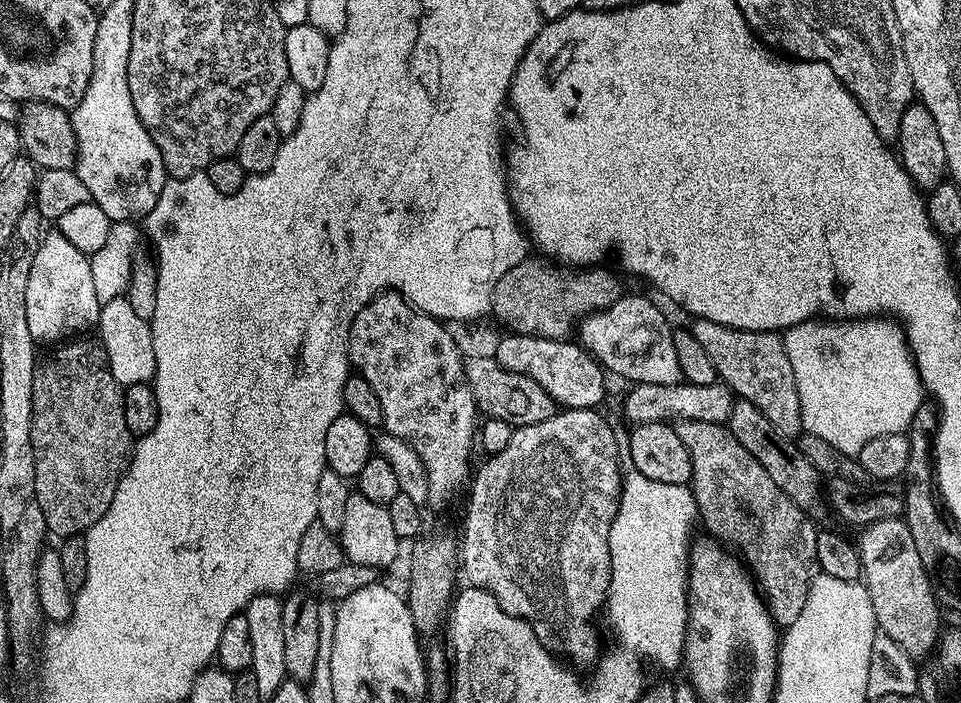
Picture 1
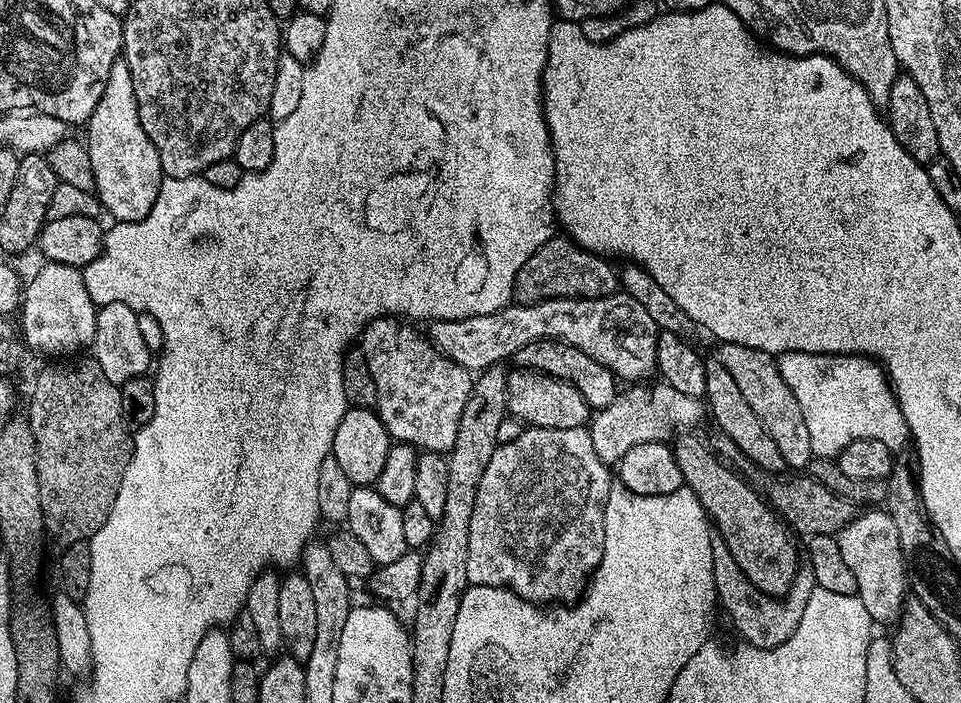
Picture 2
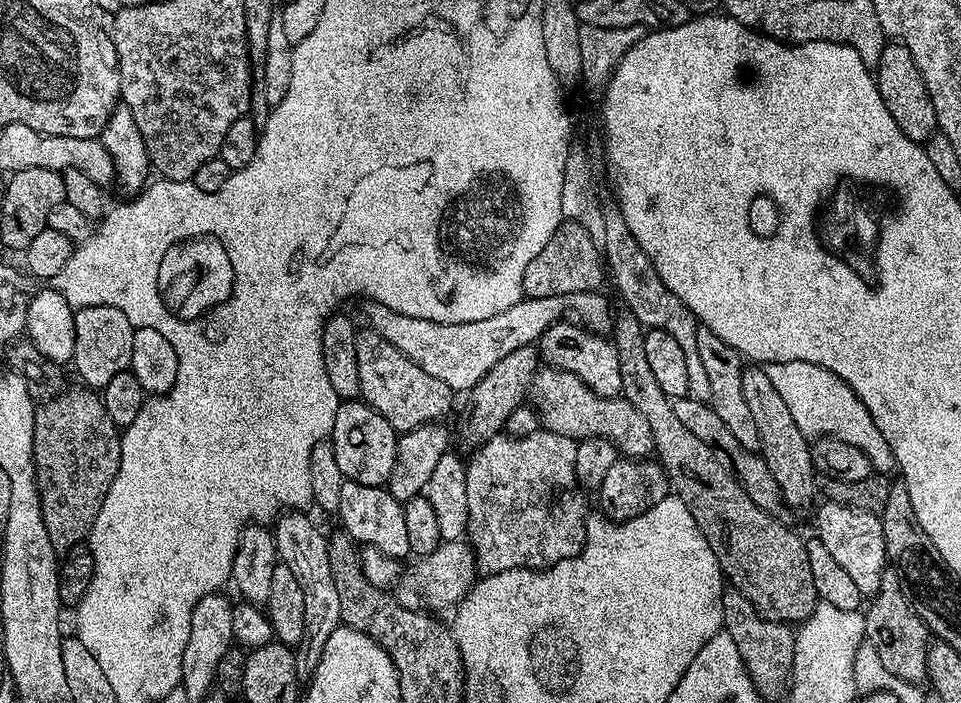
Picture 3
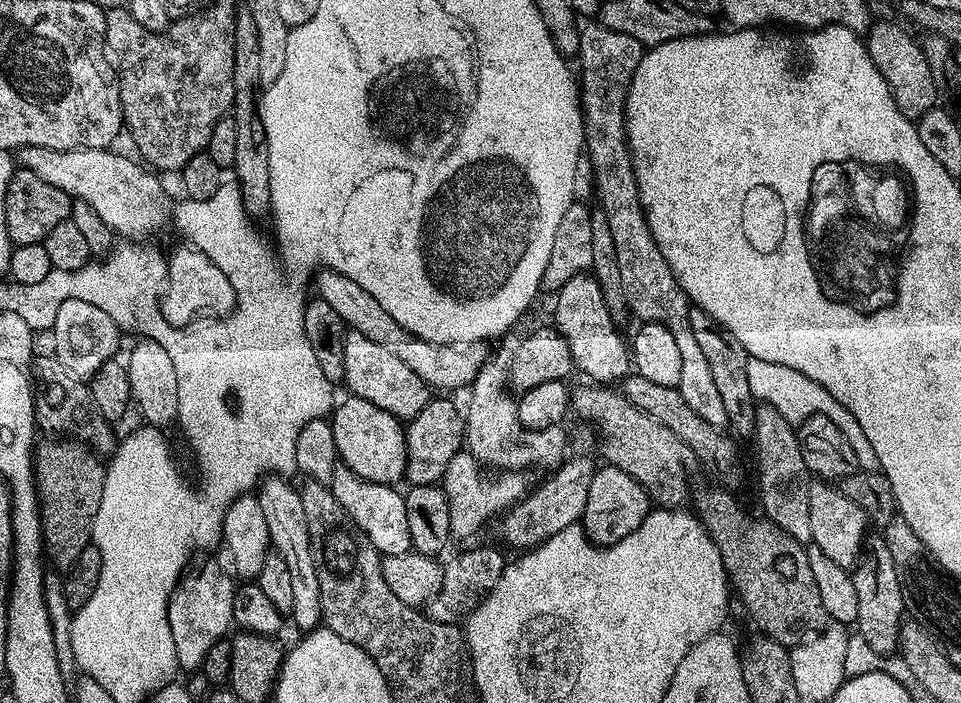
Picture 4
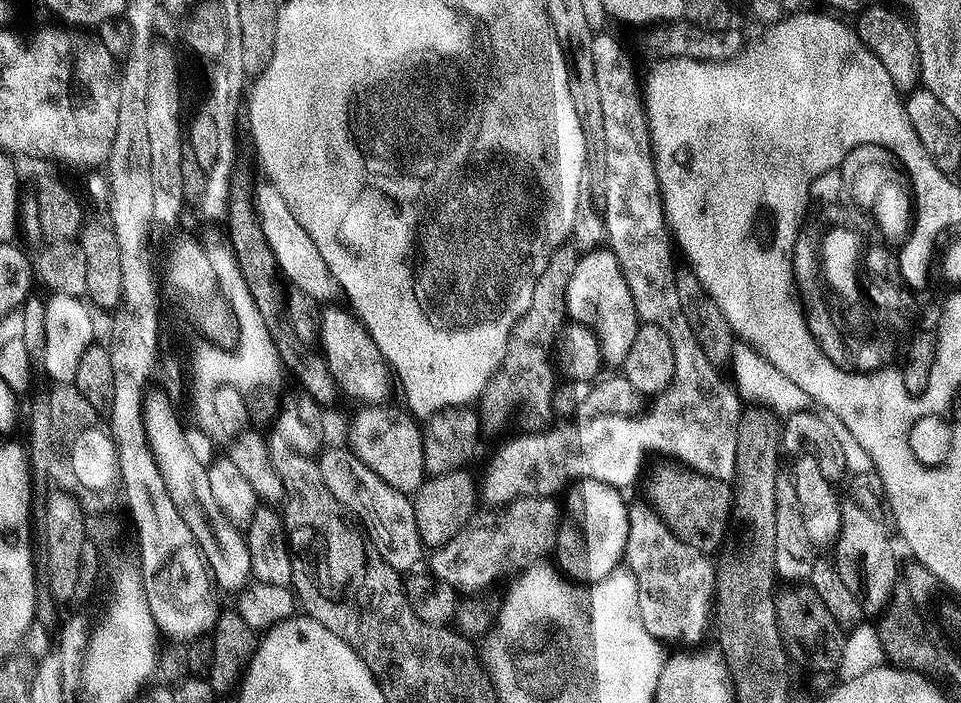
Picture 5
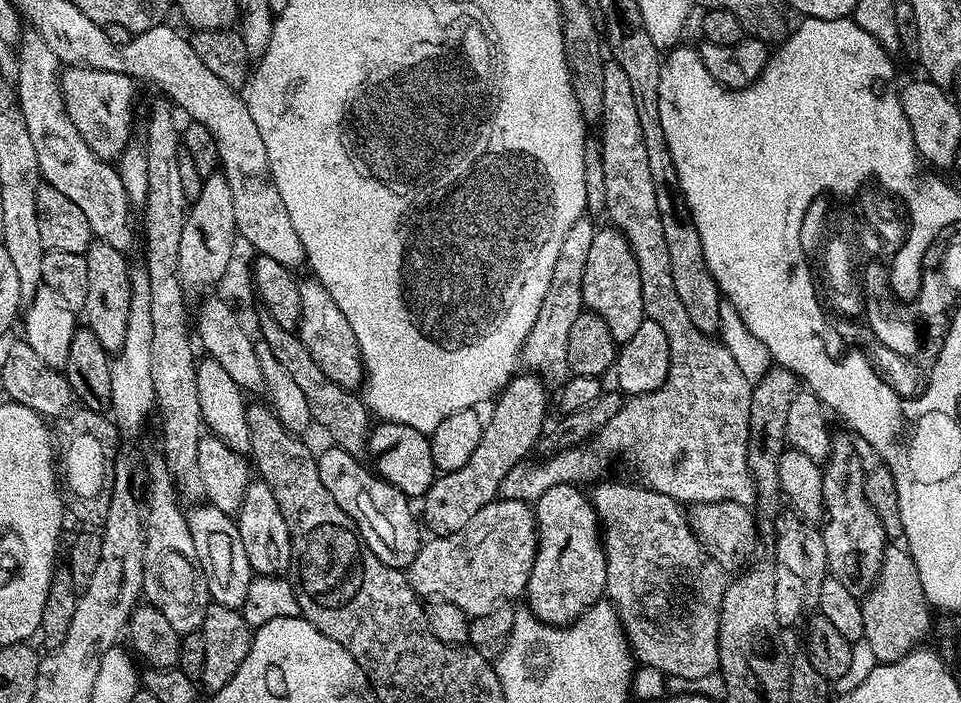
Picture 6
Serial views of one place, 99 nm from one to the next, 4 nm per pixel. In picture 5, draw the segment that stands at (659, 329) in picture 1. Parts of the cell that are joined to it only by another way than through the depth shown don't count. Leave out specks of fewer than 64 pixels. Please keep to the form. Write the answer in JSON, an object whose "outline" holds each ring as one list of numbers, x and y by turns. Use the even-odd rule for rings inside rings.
{"outline":[[264,182,261,188,259,185,256,211,259,214,263,233,268,239,268,245,274,250,279,275,292,288,302,290,302,294,310,294,310,298,321,302,335,301,332,299,336,295,339,297,342,292,339,282,334,278,330,266,326,266,326,258,322,258,322,254,318,254,318,246,314,246,310,234,306,234,306,230,302,230,298,218,294,218,294,214,290,214,290,206,286,206,286,198,282,198,282,194,278,194,278,190,271,182]]}

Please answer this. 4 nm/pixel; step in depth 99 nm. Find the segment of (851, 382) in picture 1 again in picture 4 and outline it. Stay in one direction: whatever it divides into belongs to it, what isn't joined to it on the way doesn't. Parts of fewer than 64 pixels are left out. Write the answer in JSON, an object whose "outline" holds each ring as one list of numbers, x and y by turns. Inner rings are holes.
{"outline":[[751,358,746,362,746,379,750,382,750,394,755,400,774,406,774,410,778,410,778,414,782,414,782,418,786,418,786,422,793,426,800,425,811,416,830,418,830,422,834,422,834,426,838,426,838,430,846,434,846,442,850,442,854,449,854,458,858,458,860,468,866,472,880,471,878,454,874,454,874,446,870,446,866,434,862,434,862,426,858,426,854,414,850,414,850,410,846,410,846,406,842,406,825,388,818,386,818,382,806,378,806,374,798,374,798,370,790,370,790,366,778,366,774,362,762,362]]}

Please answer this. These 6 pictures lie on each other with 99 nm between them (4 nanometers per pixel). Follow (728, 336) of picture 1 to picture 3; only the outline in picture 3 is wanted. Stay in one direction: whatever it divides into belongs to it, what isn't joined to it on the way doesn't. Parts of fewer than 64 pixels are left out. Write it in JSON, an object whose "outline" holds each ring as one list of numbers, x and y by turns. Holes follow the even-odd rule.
{"outline":[[748,366,742,374,742,394,746,398,746,406,750,406,750,414,754,417,754,426,760,439,760,455,763,456,770,474,774,474,774,482,780,487,780,498,789,509,804,508,817,495,816,477,812,467,812,450,809,437,798,430,794,417,778,390,770,383,767,371,760,366]]}

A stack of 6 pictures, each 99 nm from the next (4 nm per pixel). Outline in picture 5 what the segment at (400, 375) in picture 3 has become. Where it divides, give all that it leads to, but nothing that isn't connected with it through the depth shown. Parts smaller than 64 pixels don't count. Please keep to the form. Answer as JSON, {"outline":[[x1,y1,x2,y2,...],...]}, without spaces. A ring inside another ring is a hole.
{"outline":[[328,306,320,313,319,345,322,347,322,355,330,374,334,378,337,389,344,392,352,400,360,400,364,406,380,406,394,388,394,373,384,361,382,350,374,342,374,338,368,333,367,328,351,311,342,308]]}

